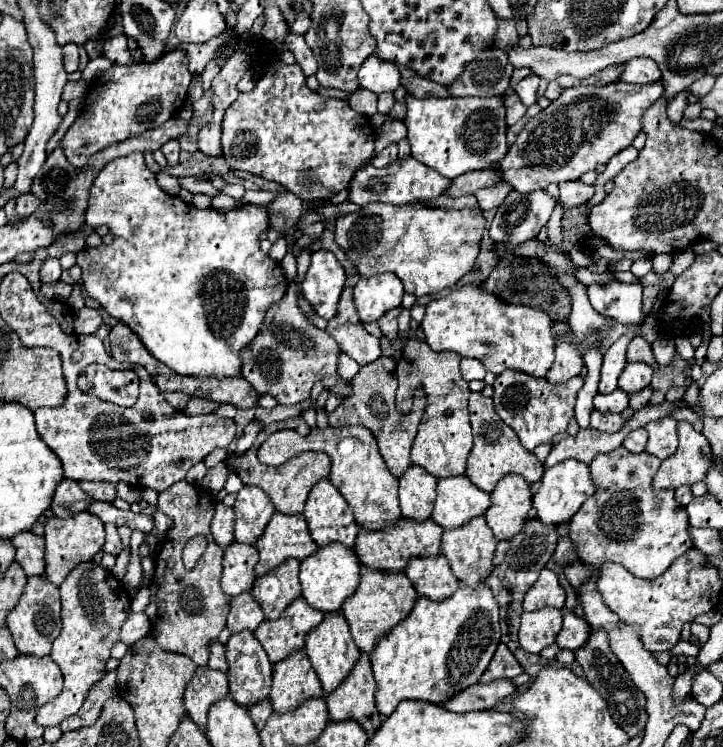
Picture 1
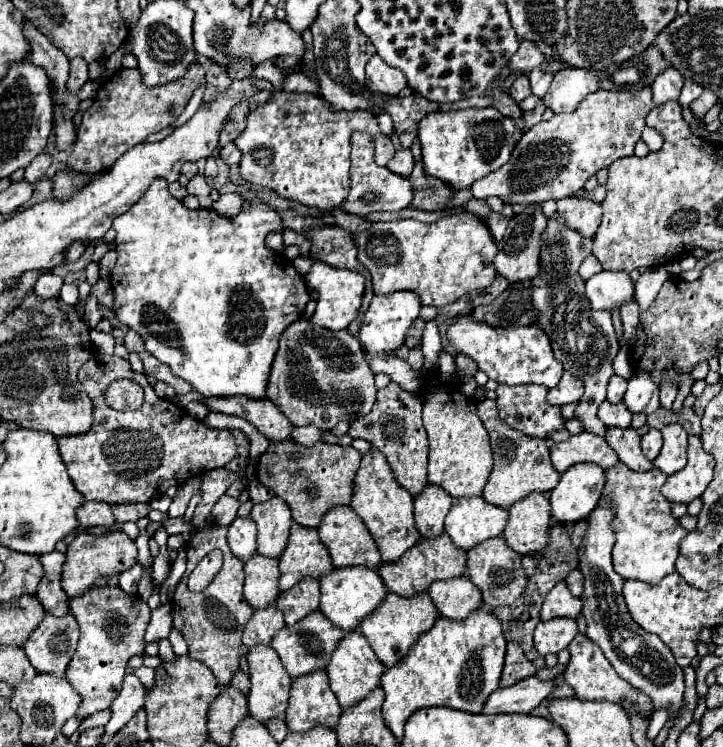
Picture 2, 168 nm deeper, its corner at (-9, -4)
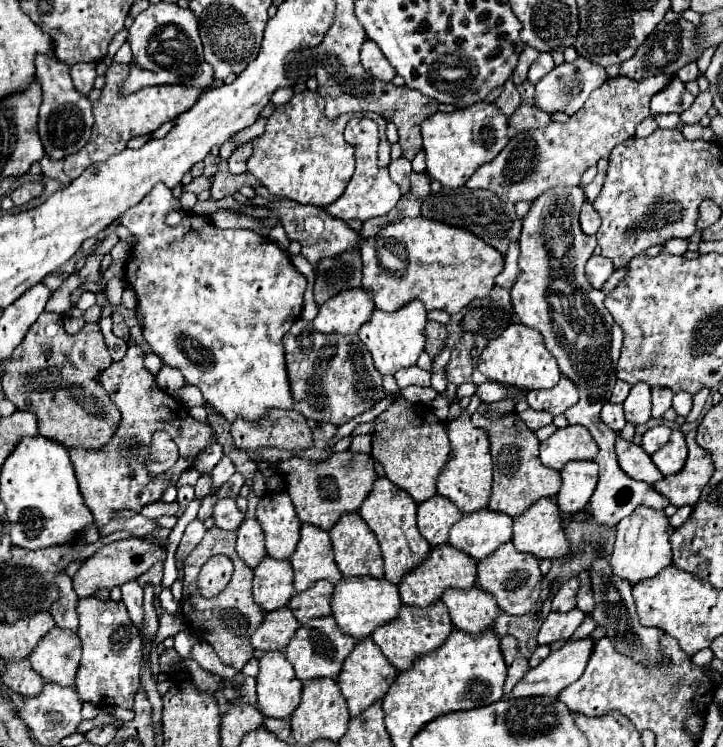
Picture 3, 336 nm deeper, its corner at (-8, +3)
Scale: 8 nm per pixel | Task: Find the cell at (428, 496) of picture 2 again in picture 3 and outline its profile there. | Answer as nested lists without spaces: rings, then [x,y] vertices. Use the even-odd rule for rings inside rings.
[[[441,495],[427,499],[417,509],[417,527],[433,547],[445,545],[449,541],[449,529],[459,519],[461,511]]]

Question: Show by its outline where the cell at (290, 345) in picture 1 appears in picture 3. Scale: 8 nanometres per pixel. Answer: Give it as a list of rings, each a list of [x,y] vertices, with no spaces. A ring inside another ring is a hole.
[[[301,319],[293,325],[293,329],[283,337],[285,345],[285,359],[287,359],[287,371],[291,379],[293,399],[295,399],[295,411],[305,415],[307,419],[313,419],[317,423],[333,423],[335,427],[343,425],[345,421],[365,413],[373,405],[377,405],[387,393],[383,389],[383,377],[373,367],[371,353],[361,343],[357,335],[323,335],[311,327],[311,323],[303,323]]]

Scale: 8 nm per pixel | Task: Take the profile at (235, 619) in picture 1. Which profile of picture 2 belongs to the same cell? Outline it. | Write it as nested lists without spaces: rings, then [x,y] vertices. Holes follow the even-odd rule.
[[[266,606],[260,610],[254,610],[252,618],[248,620],[248,626],[242,634],[242,644],[246,648],[256,644],[270,644],[272,634],[276,634],[280,628],[284,628],[284,616],[276,606]]]

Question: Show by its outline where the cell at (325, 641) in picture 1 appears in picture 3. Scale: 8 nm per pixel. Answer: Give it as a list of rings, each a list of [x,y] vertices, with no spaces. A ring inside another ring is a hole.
[[[363,639],[363,641],[357,641],[351,655],[345,659],[345,665],[343,665],[343,671],[337,679],[337,683],[341,687],[343,697],[347,699],[351,715],[355,717],[355,715],[363,713],[367,709],[367,705],[383,699],[385,693],[389,691],[391,683],[395,681],[395,677],[397,677],[397,669],[387,661],[387,657],[381,653],[381,649],[371,639]]]

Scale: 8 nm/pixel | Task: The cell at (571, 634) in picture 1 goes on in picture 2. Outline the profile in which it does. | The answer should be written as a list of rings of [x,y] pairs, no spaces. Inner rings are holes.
[[[578,634],[578,636],[570,642],[568,650],[570,650],[570,656],[572,656],[572,658],[570,658],[570,664],[568,664],[566,672],[564,672],[564,676],[566,676],[568,686],[572,686],[572,688],[576,690],[576,696],[578,696],[578,698],[582,698],[582,700],[608,700],[608,702],[620,702],[622,698],[626,698],[626,700],[630,700],[630,702],[634,702],[634,704],[638,706],[638,712],[640,712],[640,714],[652,714],[650,698],[648,698],[644,692],[632,688],[628,682],[624,682],[624,680],[614,672],[612,664],[606,660],[606,656],[602,654],[600,646],[596,646],[596,642],[592,642],[592,640],[590,640],[588,636],[584,636],[584,634]]]

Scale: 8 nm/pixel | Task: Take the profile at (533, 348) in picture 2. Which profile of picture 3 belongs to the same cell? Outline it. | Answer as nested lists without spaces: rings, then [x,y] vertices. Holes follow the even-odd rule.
[[[519,323],[509,325],[499,335],[499,339],[493,339],[487,343],[487,347],[483,349],[483,353],[477,361],[477,369],[489,381],[519,387],[523,391],[549,389],[549,387],[555,387],[555,383],[561,379],[561,371],[555,363],[555,357],[545,349],[543,335],[539,335],[539,331],[533,331],[533,329],[519,325]]]

